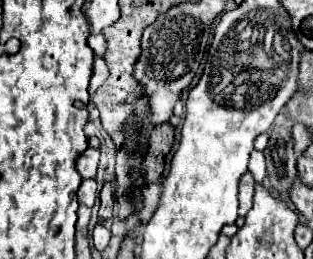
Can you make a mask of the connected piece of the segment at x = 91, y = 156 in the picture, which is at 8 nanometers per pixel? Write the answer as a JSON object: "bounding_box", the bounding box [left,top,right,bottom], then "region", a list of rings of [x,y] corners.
{"bounding_box":[76,147,100,179],"region":[[[88,147],[76,161],[76,169],[84,179],[92,179],[96,177],[96,167],[98,167],[98,159],[100,159],[100,151]]]}

